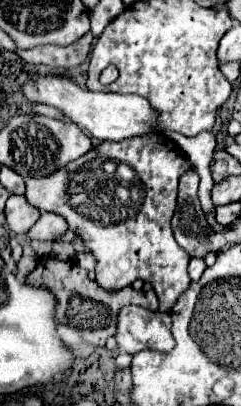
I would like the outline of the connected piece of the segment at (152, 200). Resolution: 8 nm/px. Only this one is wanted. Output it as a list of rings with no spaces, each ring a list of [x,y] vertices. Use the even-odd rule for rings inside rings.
[[[143,135],[117,143],[101,143],[93,147],[87,155],[59,169],[57,173],[43,179],[27,179],[27,201],[39,209],[41,213],[57,213],[65,217],[71,231],[75,231],[85,247],[97,259],[97,283],[103,289],[123,289],[131,285],[135,279],[149,281],[153,291],[159,297],[159,309],[169,313],[173,303],[177,303],[179,295],[189,287],[191,279],[187,273],[189,253],[181,249],[173,237],[171,217],[177,205],[177,183],[179,177],[191,171],[191,163],[187,155],[165,135]],[[119,165],[127,165],[133,169],[133,175],[115,175]]]

